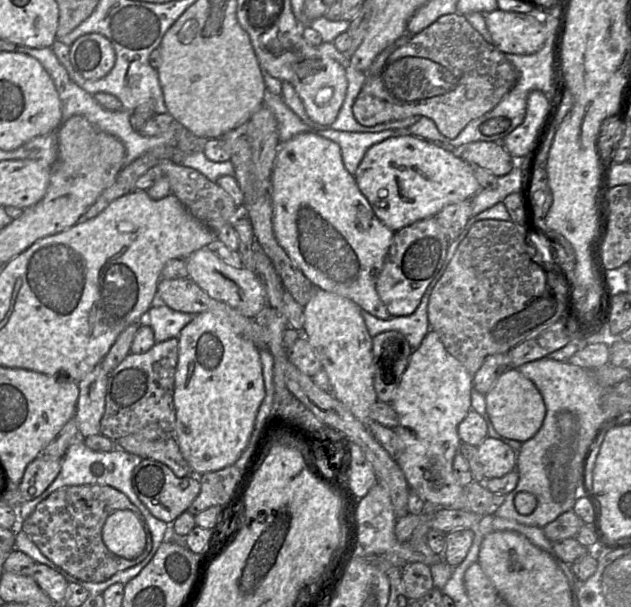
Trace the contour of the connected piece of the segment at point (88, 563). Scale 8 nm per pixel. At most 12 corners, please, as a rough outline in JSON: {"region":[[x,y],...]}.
{"region":[[109,485],[62,487],[19,521],[72,576],[104,582],[142,562],[113,554],[109,515],[139,509]]}

